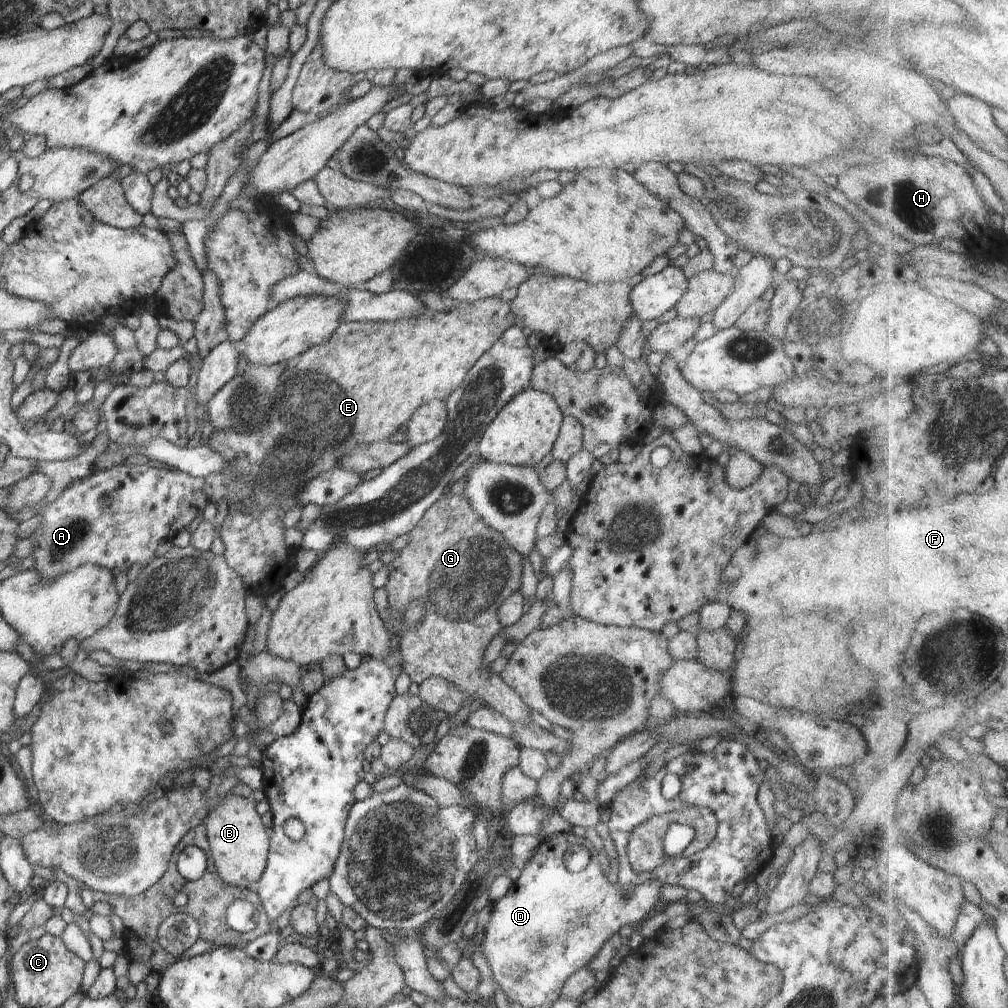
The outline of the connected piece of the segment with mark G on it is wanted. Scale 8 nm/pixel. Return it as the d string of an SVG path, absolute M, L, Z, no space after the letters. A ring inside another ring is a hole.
M446 492L430 508L425 510L420 522L410 532L411 540L400 556L389 566L386 592L389 592L389 608L381 617L390 634L398 641L403 661L403 670L411 682L423 683L431 676L441 676L451 682L466 698L475 698L477 703L497 710L511 723L529 725L532 722L527 704L502 680L500 675L490 671L491 663L484 664L484 654L490 641L501 632L499 606L521 588L522 556L512 548L501 532L491 529L469 502L461 495ZM418 599L425 606L425 615L416 627L404 627L401 622L406 605Z

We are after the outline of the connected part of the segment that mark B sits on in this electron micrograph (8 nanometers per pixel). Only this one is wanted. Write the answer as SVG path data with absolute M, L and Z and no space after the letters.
M230 795L217 800L210 809L206 836L212 852L212 860L220 878L229 885L238 888L253 887L262 876L267 865L269 837L266 835L261 815L256 811L251 798Z

